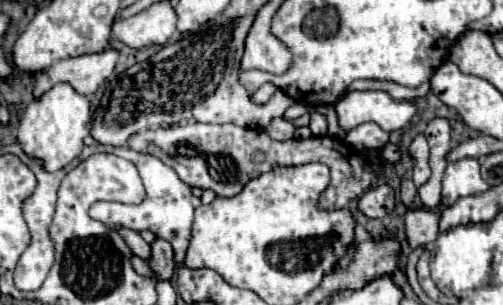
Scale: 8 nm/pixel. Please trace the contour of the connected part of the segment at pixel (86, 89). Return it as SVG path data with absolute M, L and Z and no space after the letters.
M111 48L101 54L85 54L85 56L59 60L47 72L41 72L35 78L33 96L35 98L43 96L59 82L67 82L75 88L75 92L83 96L91 96L113 72L117 56L119 52Z

